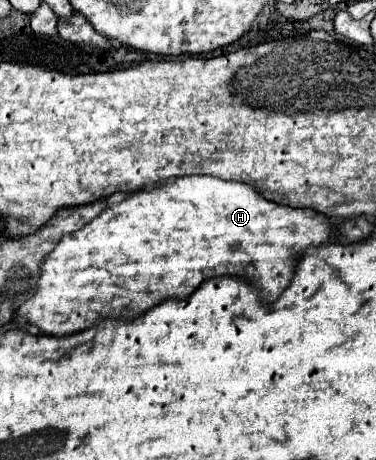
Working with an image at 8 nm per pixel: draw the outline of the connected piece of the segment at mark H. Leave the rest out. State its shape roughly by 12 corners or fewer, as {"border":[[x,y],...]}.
{"border":[[182,176],[60,238],[18,310],[66,336],[212,276],[276,300],[330,218]]}

